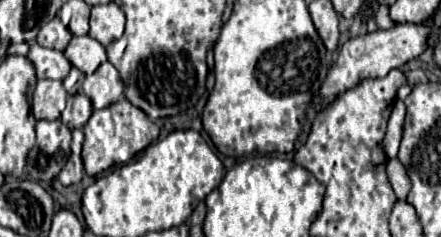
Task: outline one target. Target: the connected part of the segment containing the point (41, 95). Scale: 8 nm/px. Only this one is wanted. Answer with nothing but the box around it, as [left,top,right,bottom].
[32,80,68,120]

